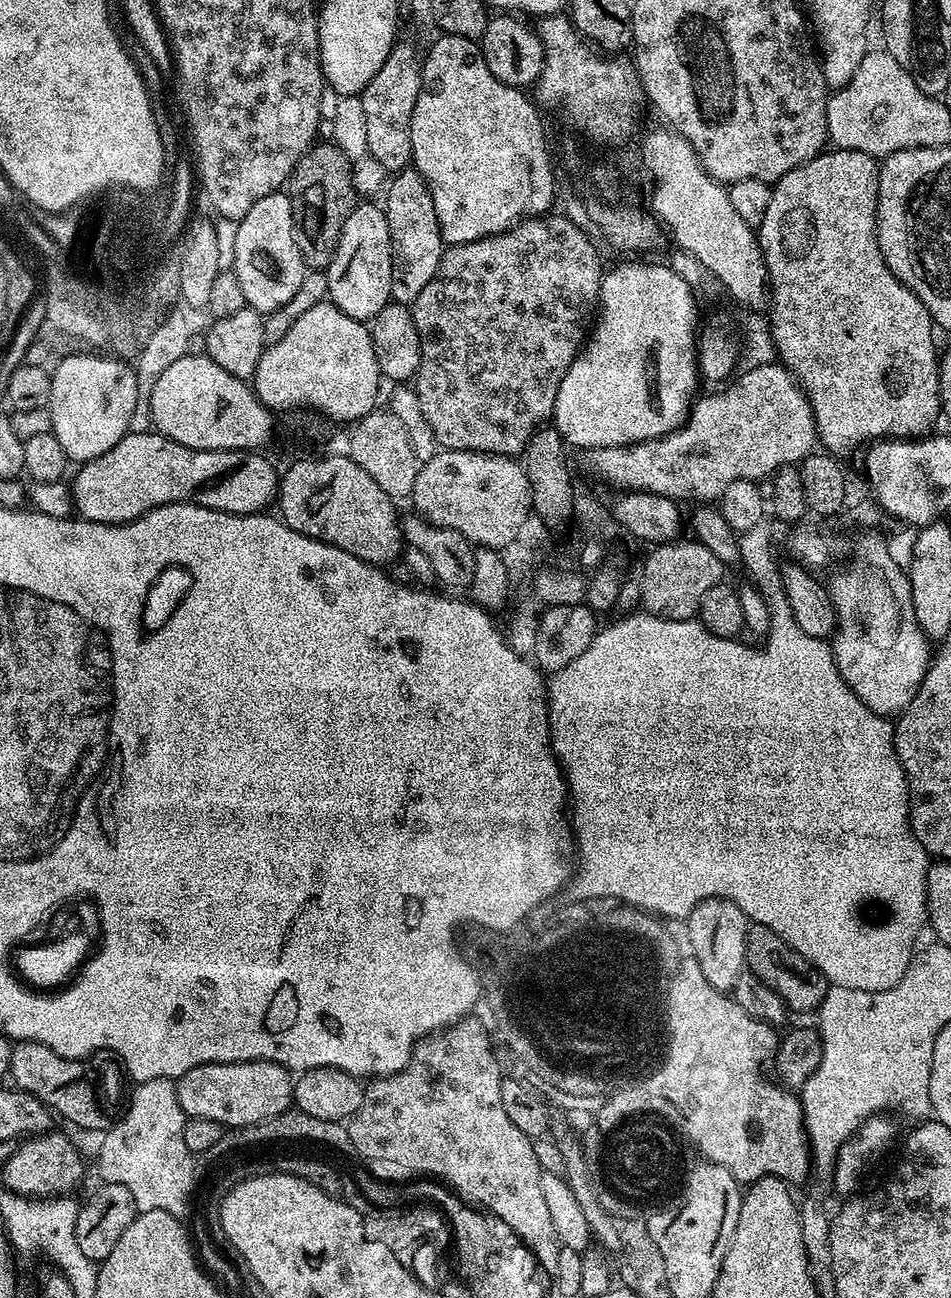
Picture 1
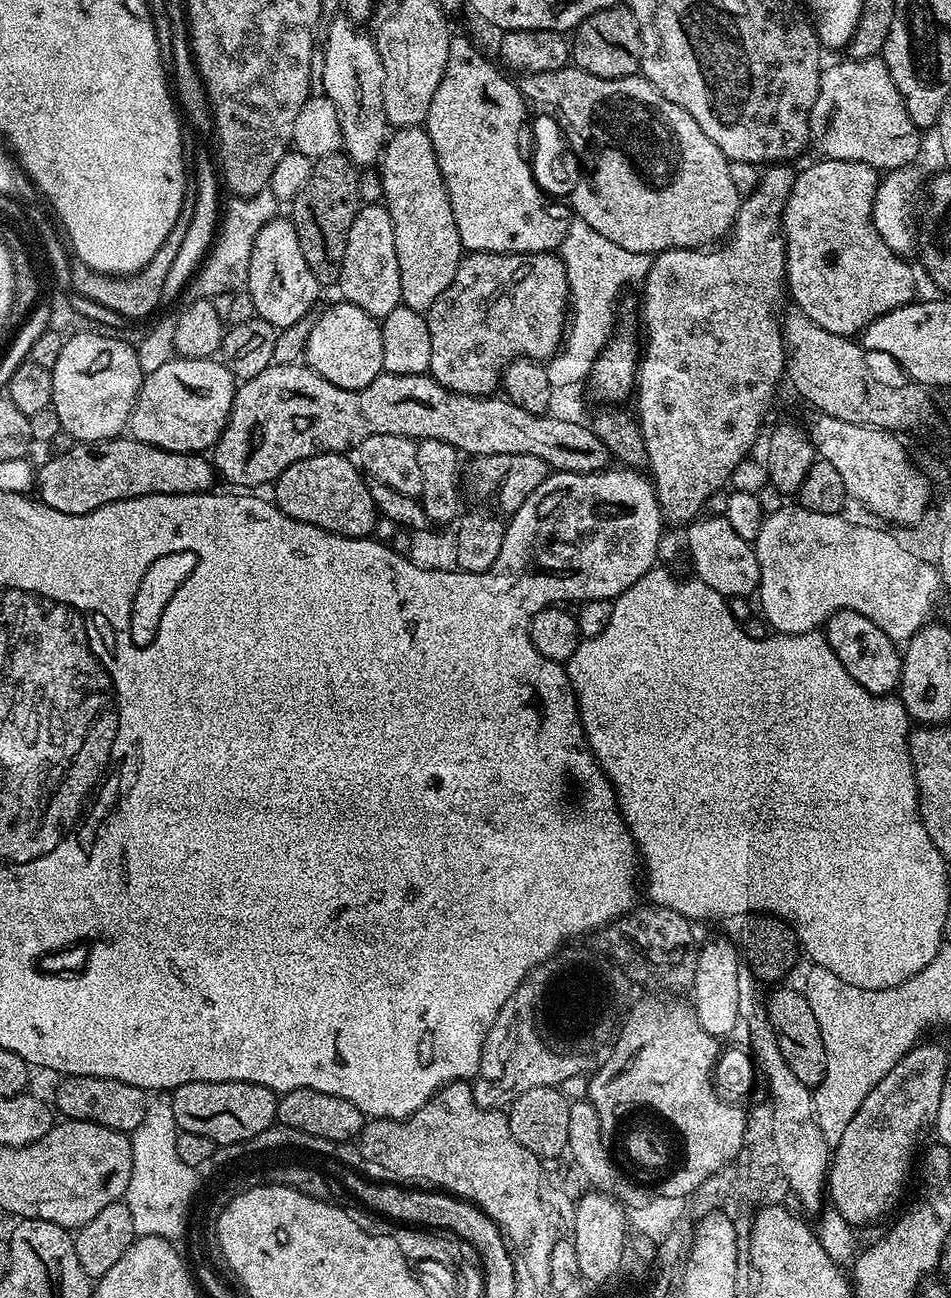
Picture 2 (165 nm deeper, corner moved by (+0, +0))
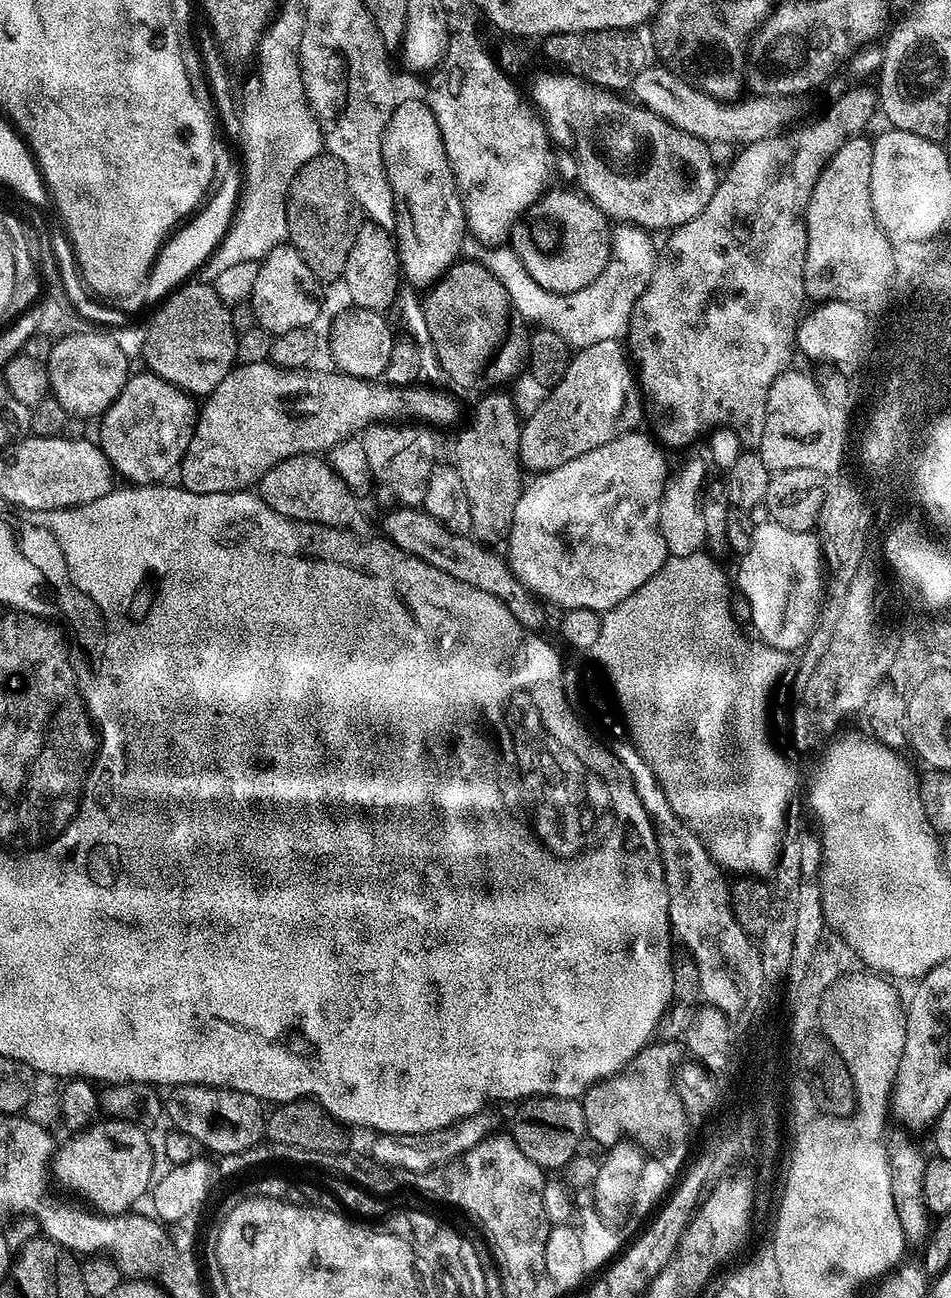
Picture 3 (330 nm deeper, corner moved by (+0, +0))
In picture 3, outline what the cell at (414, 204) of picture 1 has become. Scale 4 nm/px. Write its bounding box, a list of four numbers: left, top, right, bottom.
[382,99,466,290]

